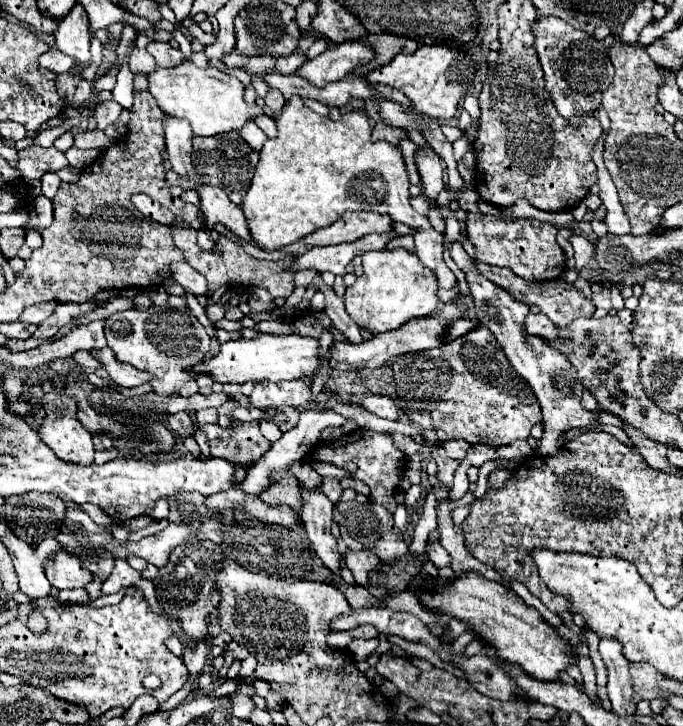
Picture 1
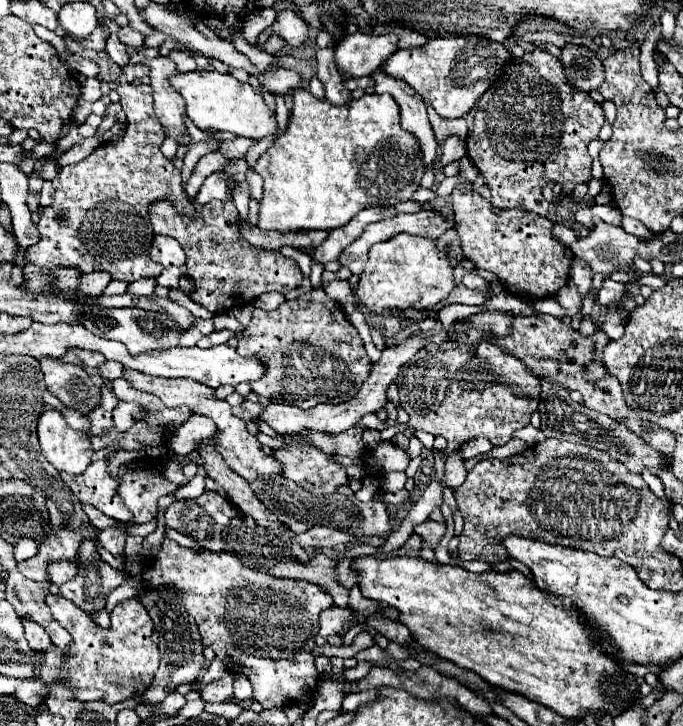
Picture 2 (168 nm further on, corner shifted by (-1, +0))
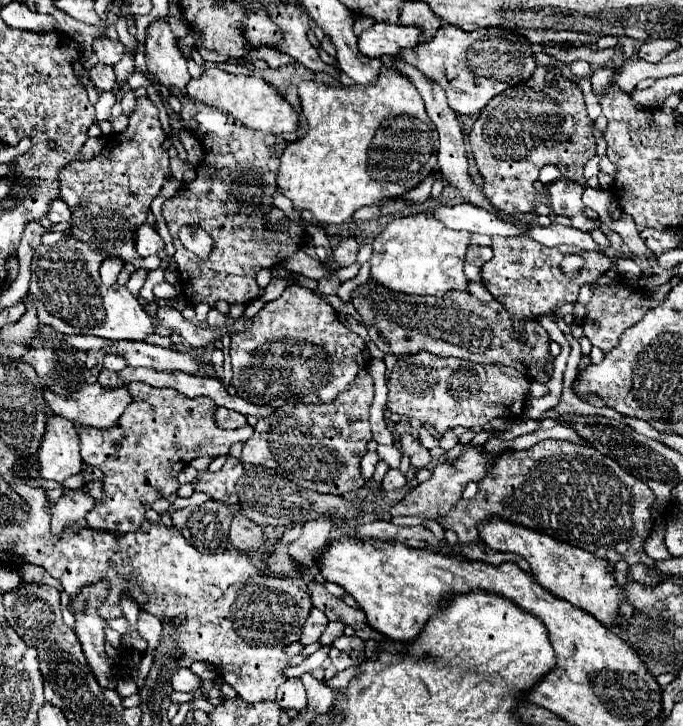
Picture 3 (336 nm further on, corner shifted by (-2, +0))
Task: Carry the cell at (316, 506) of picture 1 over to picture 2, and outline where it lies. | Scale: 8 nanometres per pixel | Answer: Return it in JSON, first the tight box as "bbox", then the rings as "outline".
{"bbox":[271,442,349,496],"outline":[[[297,442],[283,444],[279,450],[271,450],[271,456],[281,464],[283,476],[293,480],[297,486],[317,496],[329,496],[339,486],[349,484],[349,476],[331,454],[321,452],[315,446]]]}

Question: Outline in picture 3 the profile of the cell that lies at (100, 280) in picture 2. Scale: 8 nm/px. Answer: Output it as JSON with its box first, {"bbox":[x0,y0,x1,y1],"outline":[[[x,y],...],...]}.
{"bbox":[100,260,122,286],"outline":[[[104,260],[102,266],[100,266],[100,278],[102,278],[102,284],[106,286],[112,286],[116,284],[116,278],[122,270],[122,260]]]}

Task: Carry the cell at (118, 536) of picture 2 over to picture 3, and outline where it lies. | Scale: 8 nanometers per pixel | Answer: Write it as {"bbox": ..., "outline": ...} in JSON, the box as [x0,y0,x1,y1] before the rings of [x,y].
{"bbox":[74,382,254,536],"outline":[[[126,382],[124,384],[126,390],[132,396],[130,406],[126,408],[126,412],[118,418],[118,422],[114,422],[108,428],[96,428],[96,426],[84,426],[84,424],[74,424],[74,428],[80,434],[80,452],[82,452],[82,460],[86,464],[98,466],[104,470],[106,478],[106,500],[102,500],[102,504],[96,504],[86,520],[88,526],[92,530],[102,530],[102,532],[110,532],[116,536],[124,536],[128,532],[134,532],[138,528],[142,528],[142,520],[146,510],[152,508],[154,500],[158,498],[166,498],[178,492],[178,474],[180,470],[194,458],[202,456],[202,454],[210,454],[210,456],[222,456],[228,454],[230,446],[236,442],[244,442],[252,436],[254,428],[250,424],[236,428],[236,430],[224,430],[218,428],[214,424],[214,412],[210,412],[210,398],[186,398],[184,394],[176,392],[176,390],[160,390],[142,382]]]}

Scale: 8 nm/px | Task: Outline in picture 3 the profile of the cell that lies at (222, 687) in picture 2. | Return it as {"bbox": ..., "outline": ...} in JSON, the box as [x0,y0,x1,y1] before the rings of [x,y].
{"bbox":[174,668,202,692],"outline":[[[178,668],[178,672],[174,674],[174,690],[196,692],[200,688],[202,688],[202,682],[200,682],[200,676],[198,674],[194,674],[188,668]]]}

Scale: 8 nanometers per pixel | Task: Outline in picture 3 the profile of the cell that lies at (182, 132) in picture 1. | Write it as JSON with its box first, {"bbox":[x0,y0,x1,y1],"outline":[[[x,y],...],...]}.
{"bbox":[144,18,190,94],"outline":[[[156,18],[156,22],[148,28],[144,56],[148,72],[154,74],[162,86],[168,90],[178,88],[180,94],[184,94],[190,74],[186,70],[186,60],[176,46],[176,38],[164,18]]]}

